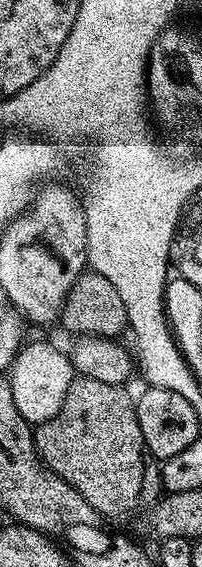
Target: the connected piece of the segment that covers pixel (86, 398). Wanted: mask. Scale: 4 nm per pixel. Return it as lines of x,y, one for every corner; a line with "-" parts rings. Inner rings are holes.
77,376
74,379
70,389
67,390
66,397
63,398
62,409
59,410
57,416
49,421
43,421
42,424
36,425
35,439
37,442
37,455
41,457
44,467
48,471
55,473
59,478
67,481
76,492
83,494
85,501
96,510
98,517
105,518
110,516
111,519
117,520
120,516
129,516
132,512
144,513
153,507
163,495
163,485
161,482
161,470
158,461
154,460
153,455
149,452
149,447
145,445
143,438
143,430
139,430
139,418
137,417
137,405
134,397
129,397
130,389
125,386
110,386
107,382
95,382
95,378
87,378
86,376

